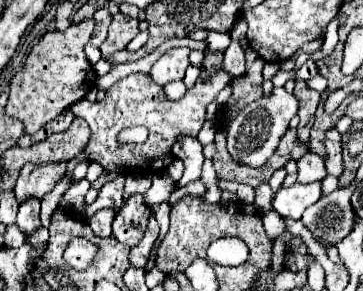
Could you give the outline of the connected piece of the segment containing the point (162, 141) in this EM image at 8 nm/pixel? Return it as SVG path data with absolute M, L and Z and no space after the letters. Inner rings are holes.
M208 51L204 53L204 61L200 76L192 89L180 101L168 101L160 97L160 85L156 85L150 75L132 73L126 81L120 81L120 87L110 87L106 91L104 101L90 103L88 99L80 99L70 109L74 115L82 117L90 125L90 141L86 145L88 161L98 161L106 171L118 169L126 165L126 173L156 173L164 171L172 163L170 147L178 135L198 135L202 123L206 121L206 107L214 101L214 97L223 89L232 76L222 69L224 51ZM132 125L148 127L150 135L146 143L118 143L118 133Z

